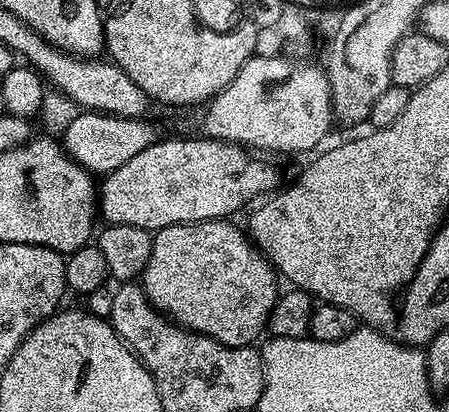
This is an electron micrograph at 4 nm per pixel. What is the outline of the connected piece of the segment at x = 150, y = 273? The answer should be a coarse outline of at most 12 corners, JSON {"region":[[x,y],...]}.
{"region":[[229,219],[152,236],[142,289],[233,348],[267,331],[273,264]]}

